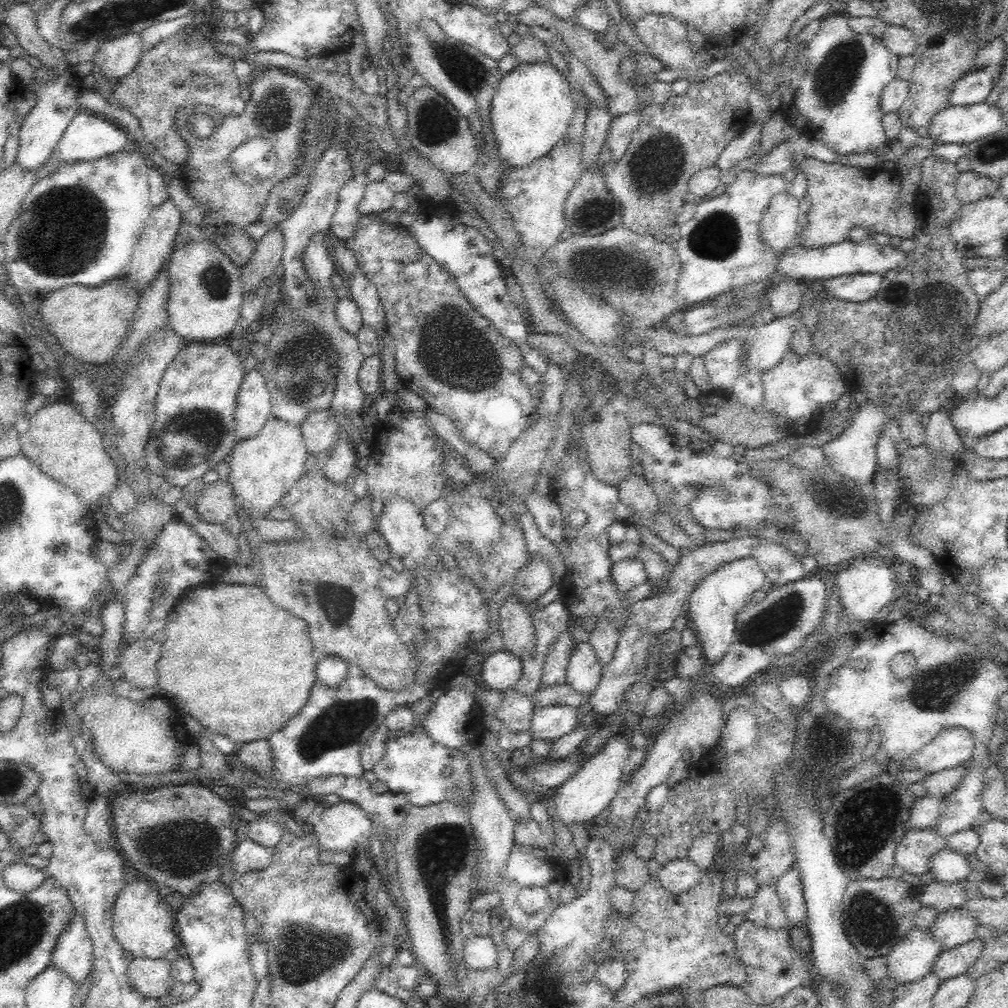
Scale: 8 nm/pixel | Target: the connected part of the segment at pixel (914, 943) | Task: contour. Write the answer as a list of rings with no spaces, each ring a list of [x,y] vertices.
[[[914,927],[887,954],[889,977],[895,978],[899,984],[916,982],[932,972],[932,966],[942,951],[930,929]]]

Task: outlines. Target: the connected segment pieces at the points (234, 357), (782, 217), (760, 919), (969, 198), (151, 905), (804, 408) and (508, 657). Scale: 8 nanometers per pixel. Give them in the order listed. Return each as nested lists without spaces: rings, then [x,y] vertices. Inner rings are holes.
[[[185,342],[182,351],[168,365],[161,378],[155,398],[155,419],[144,444],[145,470],[162,476],[168,484],[184,488],[196,478],[215,469],[218,462],[226,461],[239,438],[234,434],[236,396],[246,374],[239,352],[228,344],[200,344]]]
[[[788,189],[773,196],[759,222],[760,236],[770,251],[780,256],[798,245],[800,214],[799,200]]]
[[[760,883],[753,894],[751,907],[743,914],[745,919],[757,925],[772,926],[774,929],[790,930],[786,911],[776,891],[776,883]]]
[[[970,170],[959,174],[955,195],[963,205],[968,205],[981,198],[1000,197],[1002,194],[997,181]]]
[[[138,875],[136,880],[125,882],[112,905],[112,930],[122,948],[135,957],[162,958],[180,943],[175,922],[175,906],[158,894],[151,881]]]
[[[790,350],[777,365],[775,370],[762,373],[764,385],[764,404],[765,409],[786,418],[791,424],[796,425],[792,434],[806,434],[810,436],[814,431],[824,425],[824,420],[834,408],[836,401],[844,394],[850,393],[847,382],[838,368],[825,357],[819,356],[814,352],[809,357],[803,357]]]
[[[506,650],[488,655],[481,666],[484,686],[502,694],[511,690],[522,674],[521,658]]]

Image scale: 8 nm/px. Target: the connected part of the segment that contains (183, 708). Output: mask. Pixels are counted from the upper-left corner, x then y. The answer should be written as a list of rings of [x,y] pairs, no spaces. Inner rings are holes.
[[[218,580],[218,582],[206,582],[202,583],[202,586],[195,586],[189,593],[184,593],[176,603],[176,608],[172,610],[168,617],[168,622],[166,622],[164,634],[166,639],[162,642],[162,650],[157,664],[157,684],[162,689],[161,696],[166,697],[180,715],[191,716],[196,720],[200,720],[202,726],[212,728],[214,732],[218,732],[217,735],[224,734],[232,742],[243,744],[253,740],[270,738],[275,731],[281,730],[286,726],[308,703],[312,687],[317,682],[316,666],[318,656],[312,656],[315,648],[308,634],[306,621],[294,616],[290,611],[280,607],[280,605],[274,604],[258,584],[230,584]]]

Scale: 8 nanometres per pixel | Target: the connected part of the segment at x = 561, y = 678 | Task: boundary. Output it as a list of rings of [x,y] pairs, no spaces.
[[[569,627],[548,646],[540,682],[542,689],[565,683],[565,672],[574,643]]]

